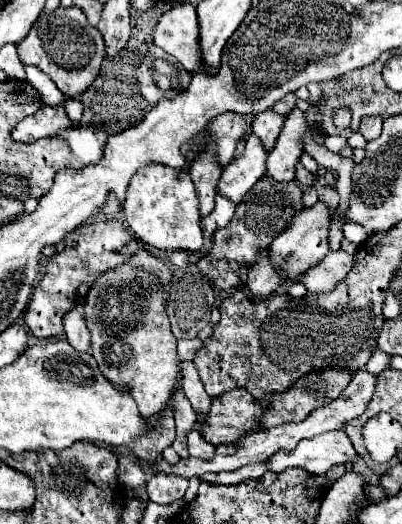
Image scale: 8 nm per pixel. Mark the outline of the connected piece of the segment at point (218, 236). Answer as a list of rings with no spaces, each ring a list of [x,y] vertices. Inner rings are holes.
[[[267,175],[261,177],[257,181],[257,185],[245,195],[245,201],[239,203],[237,215],[231,219],[231,223],[213,233],[215,245],[207,255],[203,255],[197,261],[199,271],[205,277],[209,277],[217,289],[239,287],[241,269],[247,267],[251,261],[255,261],[259,249],[269,247],[271,241],[275,239],[275,235],[279,233],[279,229],[283,231],[289,225],[289,221],[295,217],[295,213],[299,213],[303,209],[301,195],[303,195],[303,189],[295,181],[281,183]]]

